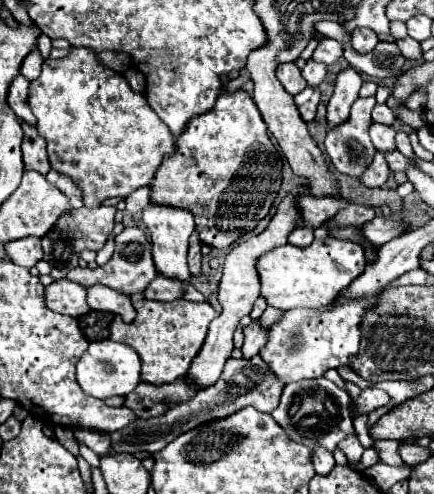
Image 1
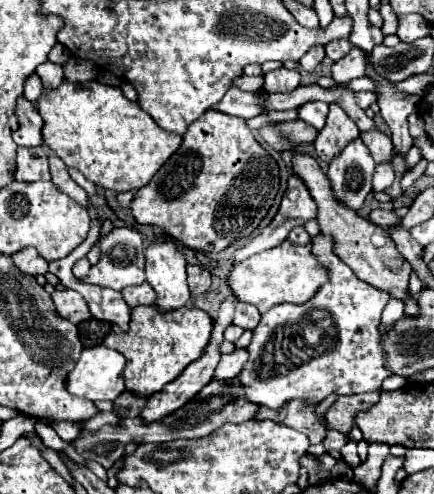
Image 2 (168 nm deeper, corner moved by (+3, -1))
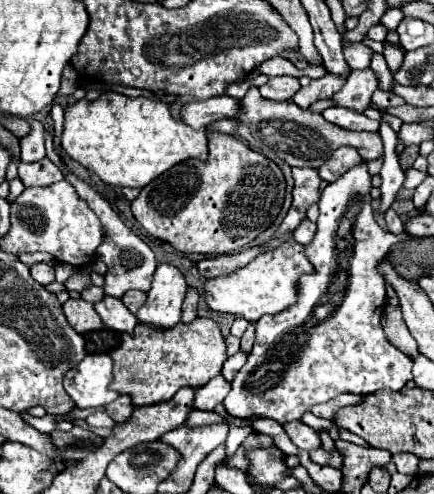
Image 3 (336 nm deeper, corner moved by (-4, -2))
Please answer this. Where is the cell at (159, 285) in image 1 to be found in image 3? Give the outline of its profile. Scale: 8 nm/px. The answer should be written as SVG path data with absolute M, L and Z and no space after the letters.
M127 291L127 293L121 297L123 305L125 305L131 313L137 313L137 309L145 303L145 299L147 299L147 295L145 295L143 291Z

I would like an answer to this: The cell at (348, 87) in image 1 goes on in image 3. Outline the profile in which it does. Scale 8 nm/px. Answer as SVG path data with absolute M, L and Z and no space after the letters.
M339 147L321 167L319 167L319 175L323 181L331 183L333 179L339 179L339 175L347 173L351 167L355 167L361 159L361 155L353 149L353 147Z

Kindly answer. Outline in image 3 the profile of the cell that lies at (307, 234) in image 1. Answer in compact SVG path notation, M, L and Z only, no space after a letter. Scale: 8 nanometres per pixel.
M303 219L301 221L301 225L295 229L295 233L293 233L293 239L297 241L297 243L301 243L301 245L307 245L307 243L311 243L311 239L313 239L313 235L315 235L315 223L313 221L309 221L309 219Z

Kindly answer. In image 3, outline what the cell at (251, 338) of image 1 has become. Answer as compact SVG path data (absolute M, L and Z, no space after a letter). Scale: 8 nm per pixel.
M217 375L215 379L211 379L211 383L197 389L195 399L193 399L193 409L211 411L217 403L221 403L225 399L229 389L231 389L231 383L227 383L223 379L223 375Z

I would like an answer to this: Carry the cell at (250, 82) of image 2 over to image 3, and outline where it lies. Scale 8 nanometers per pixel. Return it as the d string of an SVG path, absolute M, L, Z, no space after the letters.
M251 87L247 95L241 99L241 103L243 103L243 113L239 111L239 115L235 115L235 121L239 123L235 129L235 137L259 153L263 153L265 145L265 149L271 149L279 159L283 159L291 167L319 169L327 161L327 157L341 145L355 147L363 157L363 161L373 161L383 155L383 143L379 133L339 129L333 123L327 123L321 113L309 109L303 111L293 101L263 99L257 87Z

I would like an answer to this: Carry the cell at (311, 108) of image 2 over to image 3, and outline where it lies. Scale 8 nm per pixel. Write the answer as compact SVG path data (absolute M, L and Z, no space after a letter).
M333 107L323 111L323 117L337 127L351 129L351 131L379 131L379 123L367 119L363 113L357 111L347 111L345 107Z

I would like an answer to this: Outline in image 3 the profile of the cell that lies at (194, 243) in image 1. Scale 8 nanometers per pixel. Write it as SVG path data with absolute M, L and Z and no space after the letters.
M189 289L187 291L187 297L183 301L183 317L181 317L183 323L191 323L197 317L197 301L199 301L197 291L195 289Z

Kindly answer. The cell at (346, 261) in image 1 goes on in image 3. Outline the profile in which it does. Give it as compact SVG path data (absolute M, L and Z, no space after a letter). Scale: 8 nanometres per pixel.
M291 239L271 253L257 255L251 263L247 263L247 267L241 267L231 275L207 279L205 303L211 311L229 313L247 321L257 321L267 313L279 313L293 305L297 301L297 281L305 273L313 273L313 265L305 257L303 245Z

